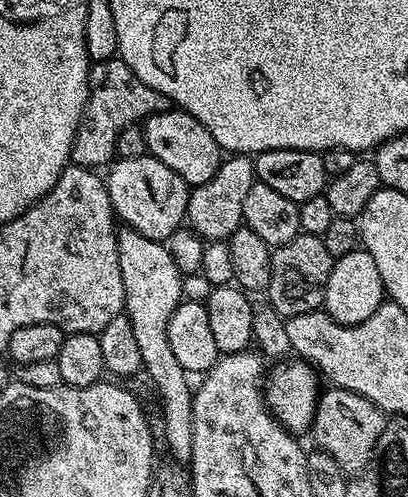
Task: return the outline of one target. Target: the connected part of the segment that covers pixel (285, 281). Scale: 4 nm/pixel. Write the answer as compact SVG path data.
M302 232L292 242L284 242L284 246L273 249L272 278L268 289L269 307L275 308L284 318L296 314L317 312L323 307L328 286L328 274L332 270L335 257L328 254L321 236L313 236Z

